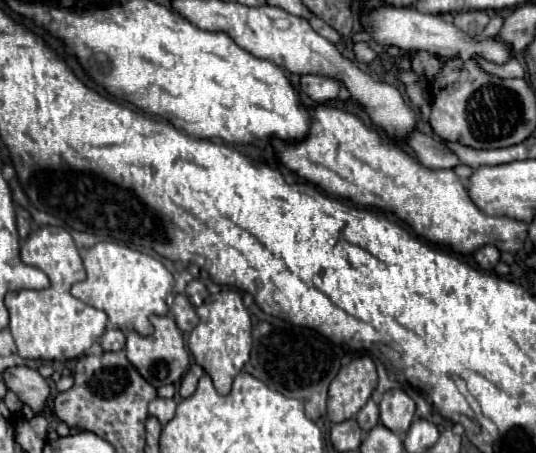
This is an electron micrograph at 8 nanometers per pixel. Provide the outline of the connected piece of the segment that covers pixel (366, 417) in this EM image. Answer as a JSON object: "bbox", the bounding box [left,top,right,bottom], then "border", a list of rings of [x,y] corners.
{"bbox":[356,399,380,435],"border":[[[370,399],[360,411],[358,411],[358,415],[356,415],[356,421],[358,421],[358,425],[360,425],[360,429],[362,429],[362,433],[366,435],[372,427],[376,427],[378,425],[378,421],[380,421],[380,413],[378,413],[378,405]]]}

